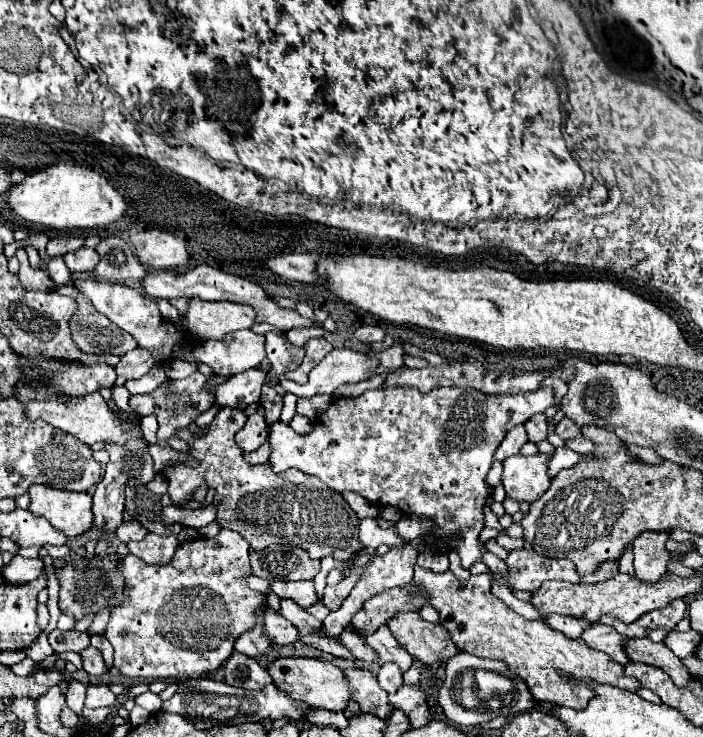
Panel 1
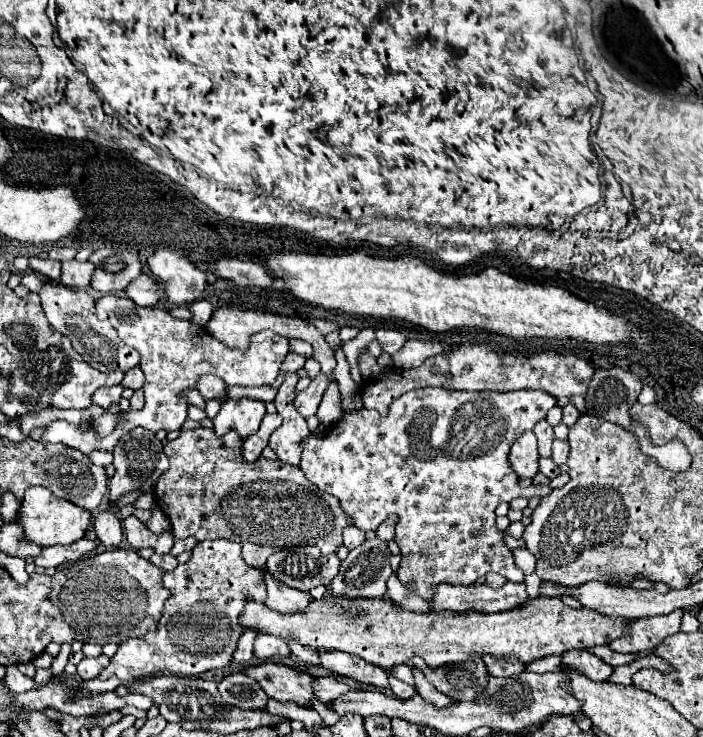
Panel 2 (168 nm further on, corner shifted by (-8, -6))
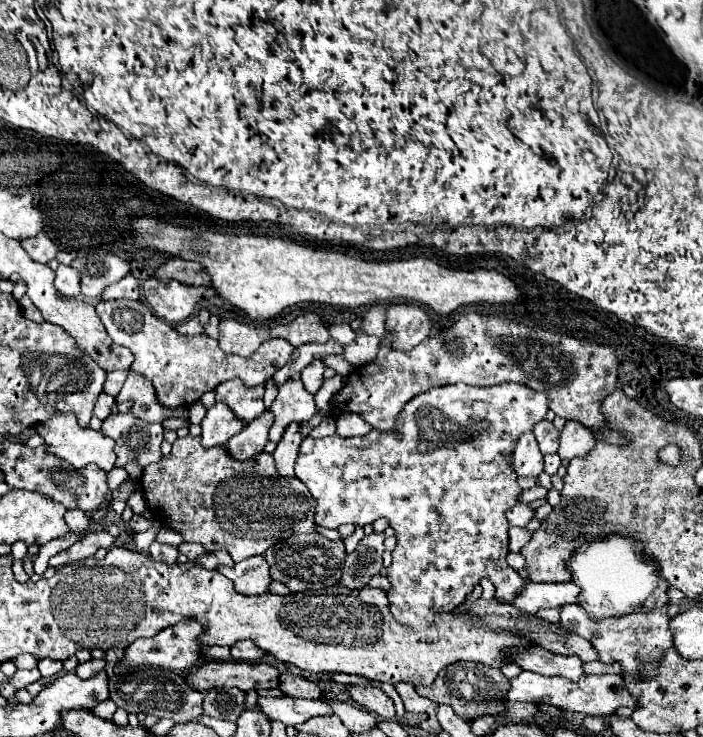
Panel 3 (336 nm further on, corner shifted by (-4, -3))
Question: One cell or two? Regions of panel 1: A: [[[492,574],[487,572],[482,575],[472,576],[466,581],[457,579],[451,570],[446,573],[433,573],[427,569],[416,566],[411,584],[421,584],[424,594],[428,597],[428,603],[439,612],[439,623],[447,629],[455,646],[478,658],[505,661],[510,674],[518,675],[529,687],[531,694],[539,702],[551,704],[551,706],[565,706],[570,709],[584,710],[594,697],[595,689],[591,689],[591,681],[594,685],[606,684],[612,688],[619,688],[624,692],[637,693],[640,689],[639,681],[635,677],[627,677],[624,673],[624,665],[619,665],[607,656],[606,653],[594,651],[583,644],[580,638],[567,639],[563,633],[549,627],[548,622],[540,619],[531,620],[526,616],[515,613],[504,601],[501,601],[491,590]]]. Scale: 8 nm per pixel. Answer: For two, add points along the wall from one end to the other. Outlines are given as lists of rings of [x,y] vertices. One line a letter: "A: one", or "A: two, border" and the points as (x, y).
A: one

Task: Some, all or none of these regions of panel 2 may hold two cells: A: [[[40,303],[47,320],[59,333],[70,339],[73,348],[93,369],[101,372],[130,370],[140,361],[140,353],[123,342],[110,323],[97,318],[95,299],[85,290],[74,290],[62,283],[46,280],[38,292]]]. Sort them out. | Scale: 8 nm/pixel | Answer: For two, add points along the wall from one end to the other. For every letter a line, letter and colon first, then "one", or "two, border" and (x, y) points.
A: one

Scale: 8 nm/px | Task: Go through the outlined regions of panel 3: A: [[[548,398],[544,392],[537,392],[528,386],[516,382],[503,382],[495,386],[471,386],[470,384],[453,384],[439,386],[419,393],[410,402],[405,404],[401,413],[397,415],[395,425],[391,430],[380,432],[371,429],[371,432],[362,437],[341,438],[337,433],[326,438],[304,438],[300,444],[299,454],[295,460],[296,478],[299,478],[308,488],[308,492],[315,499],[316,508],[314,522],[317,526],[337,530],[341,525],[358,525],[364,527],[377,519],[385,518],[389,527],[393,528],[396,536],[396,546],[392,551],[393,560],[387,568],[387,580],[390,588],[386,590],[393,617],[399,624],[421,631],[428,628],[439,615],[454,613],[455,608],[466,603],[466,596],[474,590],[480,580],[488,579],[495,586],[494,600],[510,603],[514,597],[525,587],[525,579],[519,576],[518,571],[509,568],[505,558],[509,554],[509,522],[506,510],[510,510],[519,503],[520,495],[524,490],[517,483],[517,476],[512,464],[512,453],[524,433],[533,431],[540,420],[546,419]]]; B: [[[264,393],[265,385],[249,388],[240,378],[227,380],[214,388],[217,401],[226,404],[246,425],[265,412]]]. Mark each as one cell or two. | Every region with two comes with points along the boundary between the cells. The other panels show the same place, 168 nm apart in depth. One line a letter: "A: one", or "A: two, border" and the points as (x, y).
A: one
B: one

